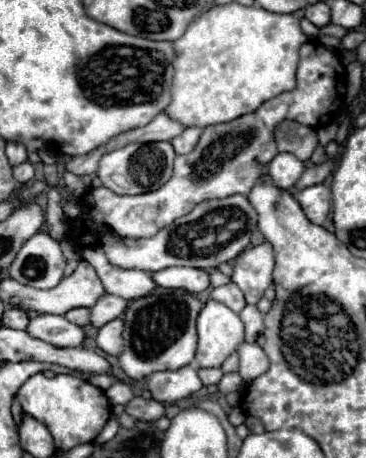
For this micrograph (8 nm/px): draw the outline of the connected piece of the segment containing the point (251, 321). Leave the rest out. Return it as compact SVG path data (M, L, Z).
M245 306L239 316L245 324L245 342L255 342L255 338L265 332L263 314L257 310L257 306Z

